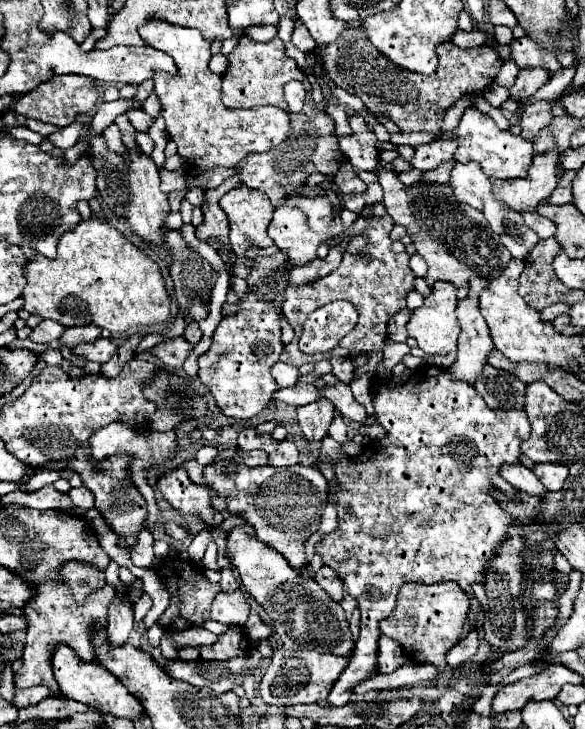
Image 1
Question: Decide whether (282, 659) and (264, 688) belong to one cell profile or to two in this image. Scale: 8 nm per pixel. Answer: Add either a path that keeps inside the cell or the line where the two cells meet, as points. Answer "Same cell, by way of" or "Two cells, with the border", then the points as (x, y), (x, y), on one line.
Same cell, by way of (272, 673)

